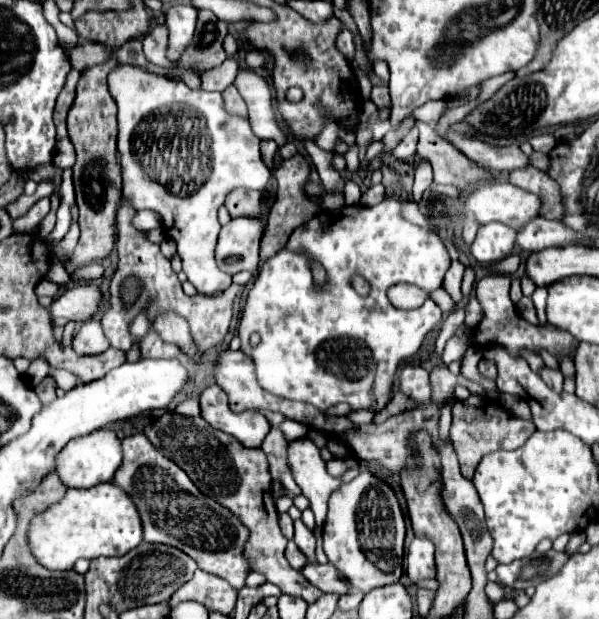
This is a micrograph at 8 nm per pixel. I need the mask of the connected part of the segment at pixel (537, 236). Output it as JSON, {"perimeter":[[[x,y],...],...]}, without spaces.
{"perimeter":[[[533,217],[529,219],[519,231],[517,231],[517,239],[515,243],[529,253],[537,253],[541,249],[547,247],[555,247],[555,245],[571,245],[575,241],[579,241],[581,235],[569,231],[561,221],[551,221],[545,217]]]}

